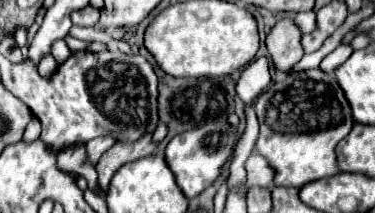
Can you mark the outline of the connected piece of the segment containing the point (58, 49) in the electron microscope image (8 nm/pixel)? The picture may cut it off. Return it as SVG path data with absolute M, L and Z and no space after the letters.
M60 39L58 43L52 45L52 55L54 55L54 59L56 59L56 65L60 65L62 61L66 61L66 57L70 57L70 49L66 47L64 39Z

